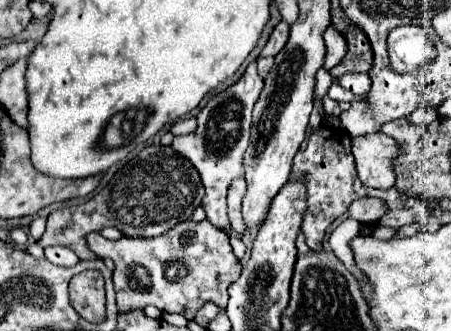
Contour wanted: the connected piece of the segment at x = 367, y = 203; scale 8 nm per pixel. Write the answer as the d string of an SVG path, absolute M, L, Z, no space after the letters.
M360 198L338 220L344 222L346 218L354 218L354 220L358 220L362 224L368 224L368 222L378 222L384 212L386 212L386 204L378 202L378 198Z

